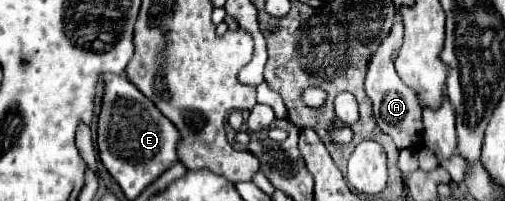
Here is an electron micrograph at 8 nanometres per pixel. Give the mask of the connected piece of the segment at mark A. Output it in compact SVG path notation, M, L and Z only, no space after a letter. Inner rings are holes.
M398 17L394 21L394 29L390 31L386 41L382 41L378 51L370 59L368 75L366 75L366 93L374 103L374 117L378 121L378 127L382 129L382 133L392 137L392 141L396 143L396 147L400 151L402 149L420 149L424 145L424 141L422 141L422 107L420 107L418 93L414 89L410 89L408 85L404 85L394 69L394 59L398 55L398 49L402 47L402 41L404 41L404 27L402 27L402 19Z

